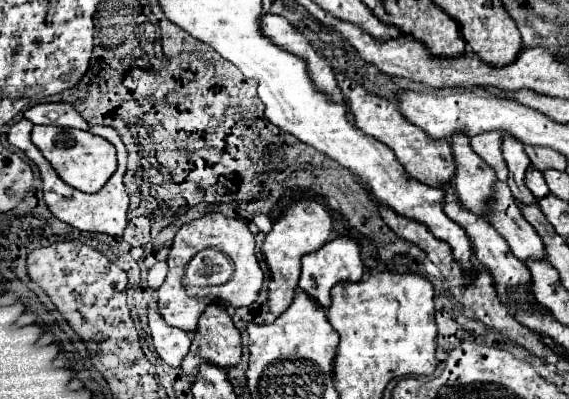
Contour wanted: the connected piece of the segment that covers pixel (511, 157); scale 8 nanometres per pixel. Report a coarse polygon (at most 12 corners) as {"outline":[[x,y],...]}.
{"outline":[[503,133],[501,149],[509,169],[507,185],[525,205],[537,203],[525,185],[531,163],[523,145]]}

